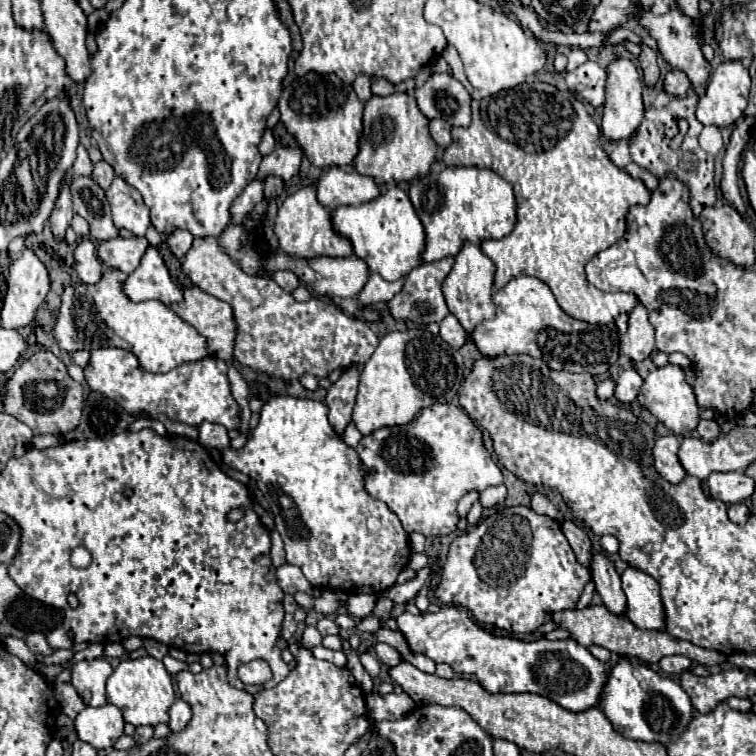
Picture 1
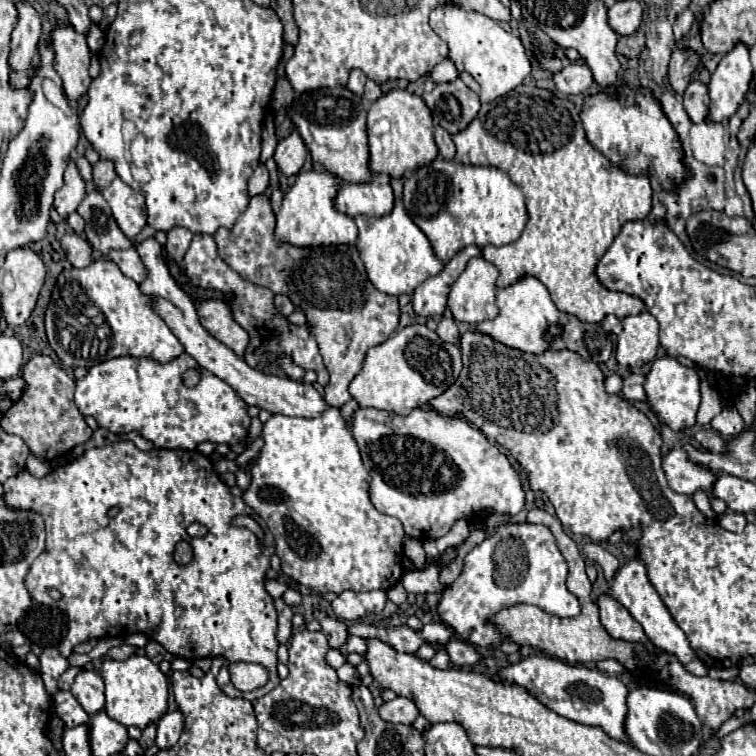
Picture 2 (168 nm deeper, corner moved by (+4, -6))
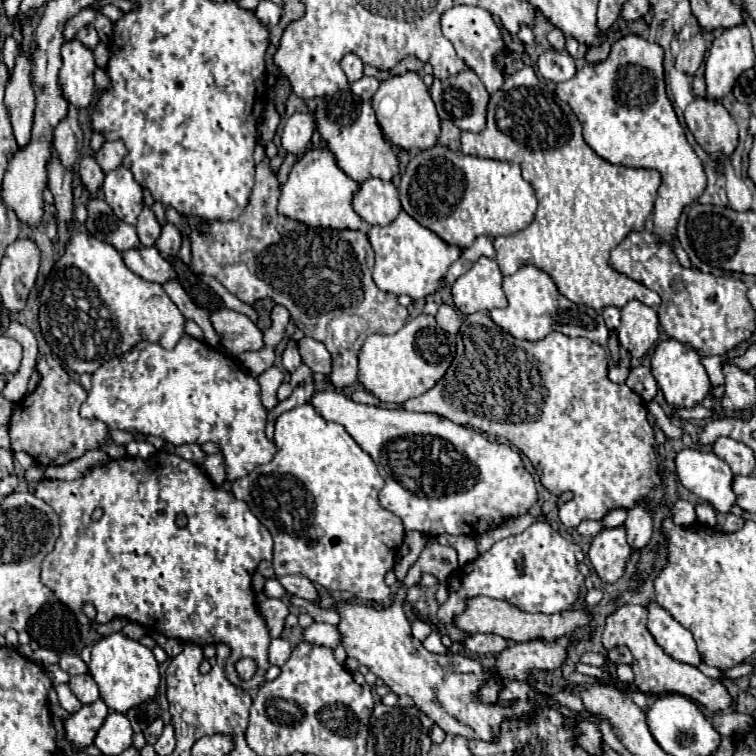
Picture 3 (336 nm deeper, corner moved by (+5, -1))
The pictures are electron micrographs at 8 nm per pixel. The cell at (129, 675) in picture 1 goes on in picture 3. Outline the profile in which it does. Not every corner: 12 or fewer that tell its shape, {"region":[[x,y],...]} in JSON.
{"region":[[124,632],[100,638],[88,664],[114,712],[154,698],[150,648]]}

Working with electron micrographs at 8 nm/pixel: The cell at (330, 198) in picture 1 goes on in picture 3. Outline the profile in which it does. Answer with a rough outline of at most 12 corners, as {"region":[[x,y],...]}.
{"region":[[392,182],[360,184],[354,210],[372,226],[388,226],[402,210]]}

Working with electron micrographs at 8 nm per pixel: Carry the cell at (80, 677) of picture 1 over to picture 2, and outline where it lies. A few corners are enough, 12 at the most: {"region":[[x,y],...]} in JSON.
{"region":[[81,669],[71,693],[89,715],[105,705],[103,679]]}

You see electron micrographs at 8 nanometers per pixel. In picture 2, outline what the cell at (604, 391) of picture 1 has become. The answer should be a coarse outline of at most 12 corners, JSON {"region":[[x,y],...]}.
{"region":[[615,373],[605,379],[605,391],[619,395],[623,379]]}

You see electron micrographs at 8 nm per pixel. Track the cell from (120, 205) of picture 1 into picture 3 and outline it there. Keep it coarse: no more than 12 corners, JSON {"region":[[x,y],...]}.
{"region":[[128,168],[106,174],[102,196],[120,220],[136,224],[142,186]]}

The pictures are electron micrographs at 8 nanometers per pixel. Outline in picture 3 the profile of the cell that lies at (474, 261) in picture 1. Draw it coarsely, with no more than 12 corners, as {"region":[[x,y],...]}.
{"region":[[480,258],[452,286],[462,314],[506,308],[502,272]]}

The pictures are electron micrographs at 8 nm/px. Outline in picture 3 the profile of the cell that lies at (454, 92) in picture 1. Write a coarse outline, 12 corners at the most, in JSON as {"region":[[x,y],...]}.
{"region":[[472,70],[430,94],[442,120],[484,130],[490,94]]}

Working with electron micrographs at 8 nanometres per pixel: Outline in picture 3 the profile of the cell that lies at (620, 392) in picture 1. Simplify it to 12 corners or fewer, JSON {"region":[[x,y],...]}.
{"region":[[634,366],[626,380],[628,388],[650,402],[658,384],[652,370]]}

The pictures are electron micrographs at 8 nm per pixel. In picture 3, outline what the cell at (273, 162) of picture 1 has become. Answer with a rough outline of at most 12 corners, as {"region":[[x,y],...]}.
{"region":[[310,112],[292,114],[284,126],[286,152],[306,150],[316,122]]}

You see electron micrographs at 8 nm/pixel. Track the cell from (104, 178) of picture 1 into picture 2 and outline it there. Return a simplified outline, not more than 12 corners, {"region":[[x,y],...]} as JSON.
{"region":[[111,161],[93,165],[93,183],[97,189],[109,187],[117,177]]}

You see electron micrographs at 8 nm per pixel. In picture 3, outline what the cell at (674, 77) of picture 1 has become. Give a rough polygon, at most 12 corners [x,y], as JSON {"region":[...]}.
{"region":[[696,20],[678,34],[676,68],[694,74],[704,62],[706,40]]}

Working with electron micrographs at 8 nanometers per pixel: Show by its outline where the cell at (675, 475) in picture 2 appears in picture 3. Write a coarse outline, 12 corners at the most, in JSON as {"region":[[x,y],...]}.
{"region":[[678,452],[680,482],[716,512],[736,504],[734,474],[714,452]]}

